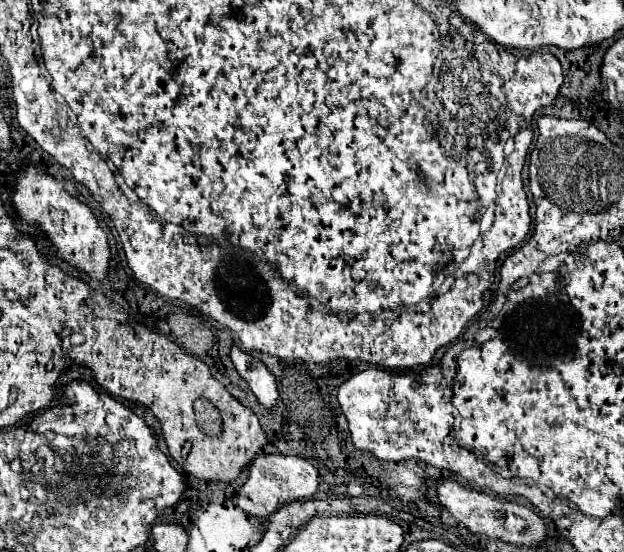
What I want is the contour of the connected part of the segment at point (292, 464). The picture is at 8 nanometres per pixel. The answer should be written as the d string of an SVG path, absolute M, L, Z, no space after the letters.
M260 454L252 460L248 480L238 492L238 506L252 516L270 516L282 504L312 498L318 490L318 470L304 458L282 454Z

